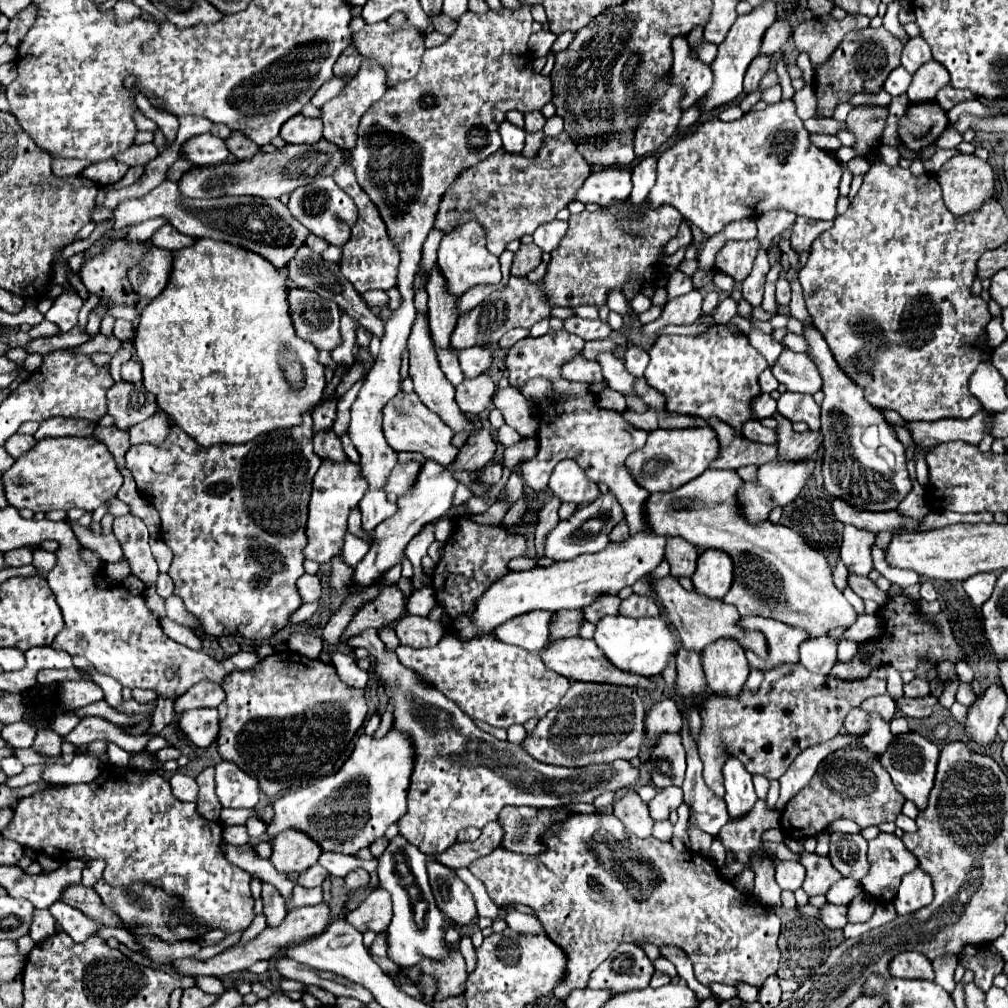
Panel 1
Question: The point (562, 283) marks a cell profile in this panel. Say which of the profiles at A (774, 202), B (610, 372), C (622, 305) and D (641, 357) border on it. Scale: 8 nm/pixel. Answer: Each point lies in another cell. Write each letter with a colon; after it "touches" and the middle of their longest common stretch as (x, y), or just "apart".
A: touches (665, 205)
B: apart
C: touches (609, 292)
D: apart

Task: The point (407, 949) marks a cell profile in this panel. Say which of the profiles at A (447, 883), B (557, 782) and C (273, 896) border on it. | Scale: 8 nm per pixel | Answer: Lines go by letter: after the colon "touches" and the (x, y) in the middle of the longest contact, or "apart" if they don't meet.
A: touches (432, 891)
B: touches (413, 845)
C: apart

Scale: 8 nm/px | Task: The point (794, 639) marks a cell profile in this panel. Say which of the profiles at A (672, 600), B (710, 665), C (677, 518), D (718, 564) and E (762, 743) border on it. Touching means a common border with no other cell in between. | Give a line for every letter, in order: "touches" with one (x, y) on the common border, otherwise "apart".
A: touches (754, 631)
B: touches (746, 659)
C: touches (780, 622)
D: apart
E: touches (781, 663)

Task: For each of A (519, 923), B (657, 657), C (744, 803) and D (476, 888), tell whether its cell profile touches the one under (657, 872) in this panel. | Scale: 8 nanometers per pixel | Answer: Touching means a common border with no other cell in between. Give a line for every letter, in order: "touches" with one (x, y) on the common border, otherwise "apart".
A: touches (539, 921)
B: apart
C: apart
D: touches (484, 887)

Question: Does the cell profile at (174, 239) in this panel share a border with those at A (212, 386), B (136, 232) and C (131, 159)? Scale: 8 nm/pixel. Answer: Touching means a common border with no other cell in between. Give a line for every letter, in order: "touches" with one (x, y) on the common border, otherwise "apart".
A: touches (185, 246)
B: touches (156, 230)
C: apart

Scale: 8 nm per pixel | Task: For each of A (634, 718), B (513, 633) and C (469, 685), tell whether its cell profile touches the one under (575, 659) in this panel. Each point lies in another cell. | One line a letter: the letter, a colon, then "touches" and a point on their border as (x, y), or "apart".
A: touches (606, 683)
B: touches (542, 647)
C: touches (552, 669)

